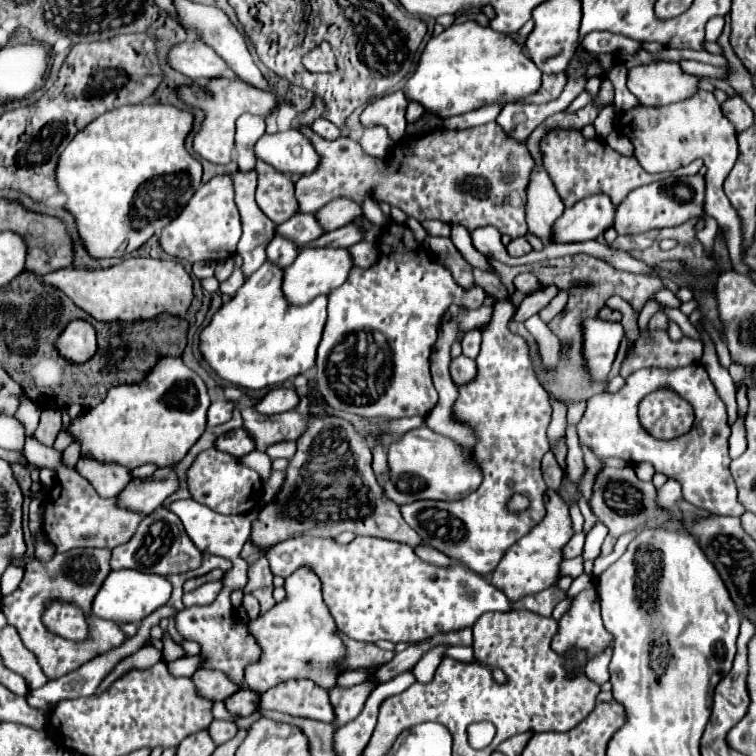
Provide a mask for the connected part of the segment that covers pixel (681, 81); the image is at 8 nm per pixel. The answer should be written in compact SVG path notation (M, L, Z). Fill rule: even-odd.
M676 61L636 65L628 73L628 89L646 107L670 105L696 95L700 77L686 73Z

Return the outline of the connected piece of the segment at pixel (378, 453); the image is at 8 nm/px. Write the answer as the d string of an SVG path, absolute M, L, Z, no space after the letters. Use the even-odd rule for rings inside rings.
M376 443L376 447L372 447L372 455L374 455L372 467L374 467L374 473L378 475L386 467L386 451L384 451L384 447L380 443Z

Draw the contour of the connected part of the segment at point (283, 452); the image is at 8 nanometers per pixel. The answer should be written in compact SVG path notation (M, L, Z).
M282 441L282 443L274 443L272 447L268 447L268 449L266 449L266 453L270 455L270 459L278 459L278 457L292 459L292 455L296 453L296 441Z

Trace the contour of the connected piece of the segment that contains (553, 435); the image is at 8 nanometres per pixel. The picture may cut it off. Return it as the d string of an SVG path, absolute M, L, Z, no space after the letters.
M549 393L549 401L552 405L552 419L547 429L547 438L550 444L556 444L565 436L567 427L567 407L561 403L552 393Z

